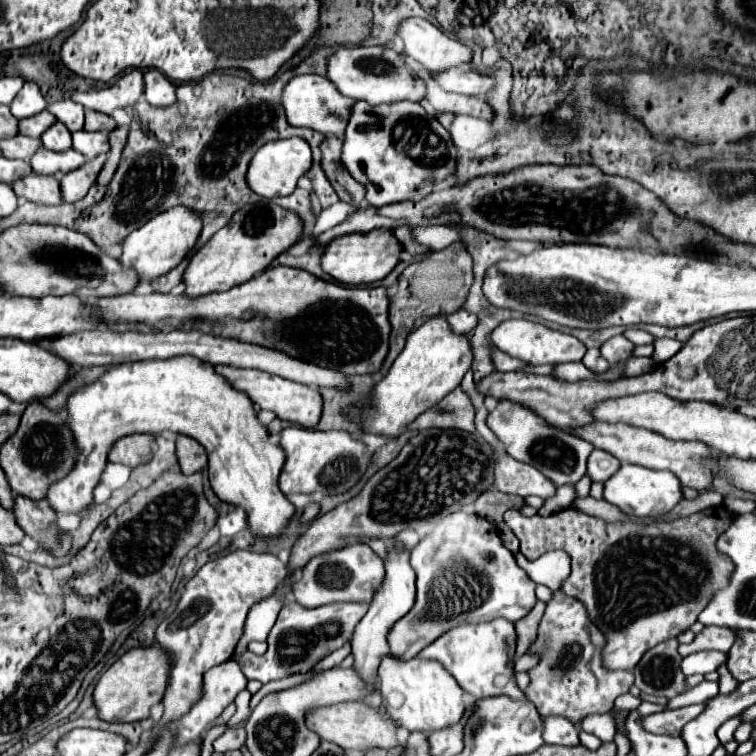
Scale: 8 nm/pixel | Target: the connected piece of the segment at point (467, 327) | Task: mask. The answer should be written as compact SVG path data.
M464 309L448 315L446 319L448 319L450 327L452 327L456 333L468 333L468 331L472 331L472 329L478 325L478 317L476 317L474 313L470 313L470 311L464 311Z

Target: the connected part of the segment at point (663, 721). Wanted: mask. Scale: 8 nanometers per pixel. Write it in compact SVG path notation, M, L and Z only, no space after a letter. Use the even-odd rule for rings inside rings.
M700 703L700 705L690 705L690 707L682 707L682 709L666 709L666 711L660 711L660 713L654 713L654 715L648 715L648 717L642 717L640 719L640 725L644 731L650 731L650 733L656 733L656 735L680 735L682 727L696 719L702 711L706 709L706 703Z

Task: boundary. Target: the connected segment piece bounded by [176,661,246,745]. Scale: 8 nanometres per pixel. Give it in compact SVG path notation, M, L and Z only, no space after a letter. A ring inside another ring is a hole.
M224 661L206 671L202 699L176 723L176 743L184 745L196 741L200 733L210 727L210 723L228 707L228 703L234 701L242 689L246 689L246 677L238 663Z

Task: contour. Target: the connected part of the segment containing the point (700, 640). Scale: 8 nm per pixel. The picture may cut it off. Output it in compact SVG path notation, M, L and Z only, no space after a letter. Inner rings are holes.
M704 627L702 633L696 635L696 639L688 645L680 645L680 655L686 657L690 653L696 651L704 651L704 649L718 649L718 651L730 651L732 643L736 641L736 633L734 629L726 629L726 627Z

